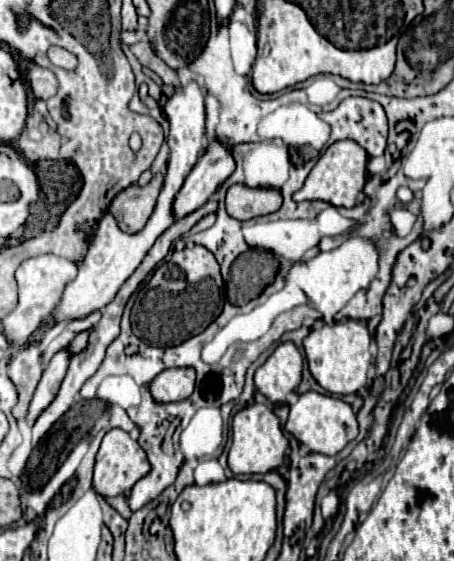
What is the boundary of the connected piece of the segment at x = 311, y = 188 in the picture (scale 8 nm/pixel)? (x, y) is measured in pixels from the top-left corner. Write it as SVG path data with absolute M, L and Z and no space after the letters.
M335 141L317 161L317 165L311 169L305 185L293 195L295 201L305 199L321 199L335 207L353 207L357 203L357 195L361 193L363 185L367 183L367 161L369 155L359 147L355 141Z

